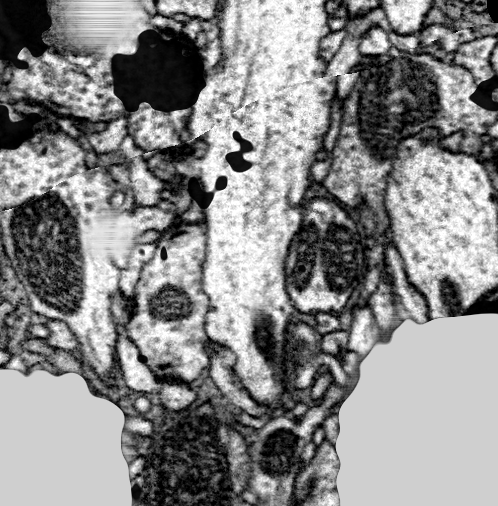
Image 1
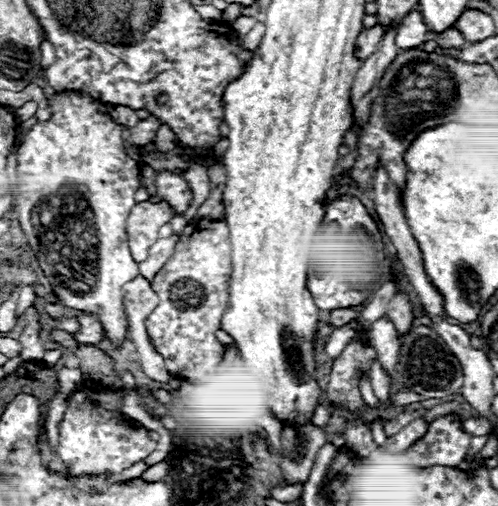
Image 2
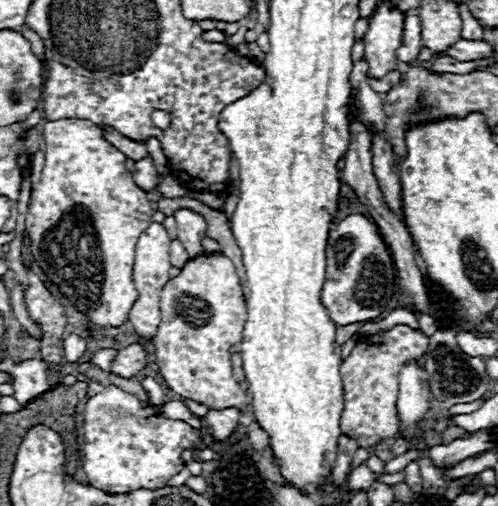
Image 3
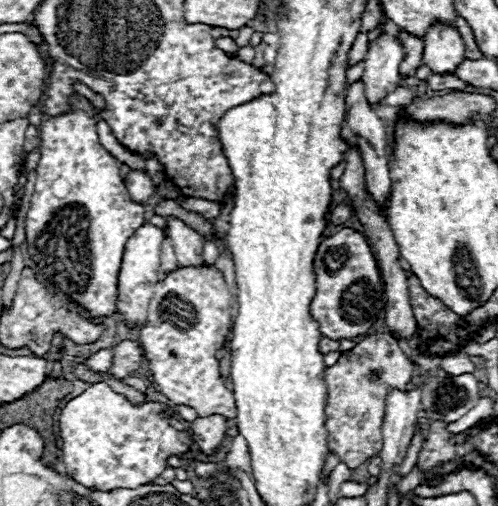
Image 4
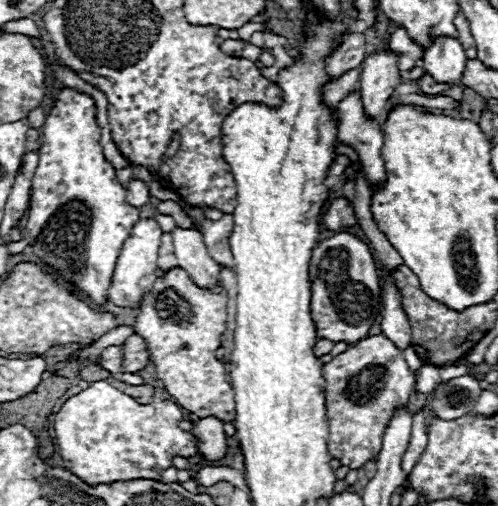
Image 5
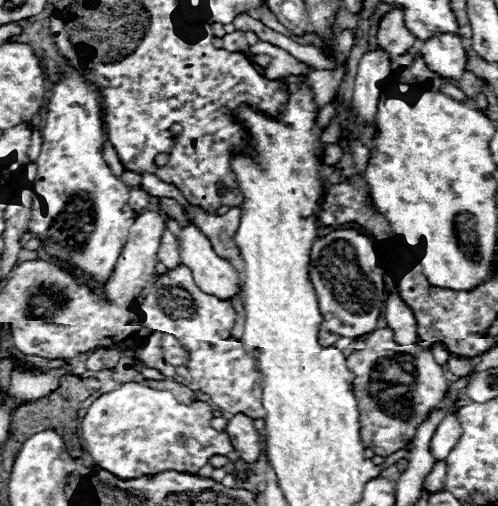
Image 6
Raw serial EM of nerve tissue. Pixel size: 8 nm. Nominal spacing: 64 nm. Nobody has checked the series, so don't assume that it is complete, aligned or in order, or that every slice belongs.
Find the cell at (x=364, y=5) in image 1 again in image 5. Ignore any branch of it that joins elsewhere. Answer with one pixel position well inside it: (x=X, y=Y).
(x=380, y=77)

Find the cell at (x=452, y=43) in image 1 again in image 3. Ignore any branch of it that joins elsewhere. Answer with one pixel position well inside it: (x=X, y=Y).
(x=472, y=30)

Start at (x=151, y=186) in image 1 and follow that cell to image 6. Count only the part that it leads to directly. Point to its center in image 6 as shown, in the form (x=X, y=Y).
(x=211, y=273)

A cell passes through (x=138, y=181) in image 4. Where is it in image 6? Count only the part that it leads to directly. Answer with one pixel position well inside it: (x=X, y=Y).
(x=139, y=199)

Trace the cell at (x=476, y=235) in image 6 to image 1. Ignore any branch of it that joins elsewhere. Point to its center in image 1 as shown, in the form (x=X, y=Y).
(x=444, y=215)

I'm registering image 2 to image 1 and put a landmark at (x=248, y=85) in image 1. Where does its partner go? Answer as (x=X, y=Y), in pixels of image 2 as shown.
(x=287, y=75)

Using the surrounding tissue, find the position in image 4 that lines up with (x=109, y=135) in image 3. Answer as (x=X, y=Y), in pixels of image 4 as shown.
(x=107, y=136)

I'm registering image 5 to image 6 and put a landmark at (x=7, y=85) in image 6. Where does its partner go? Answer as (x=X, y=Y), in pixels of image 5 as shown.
(x=9, y=80)

